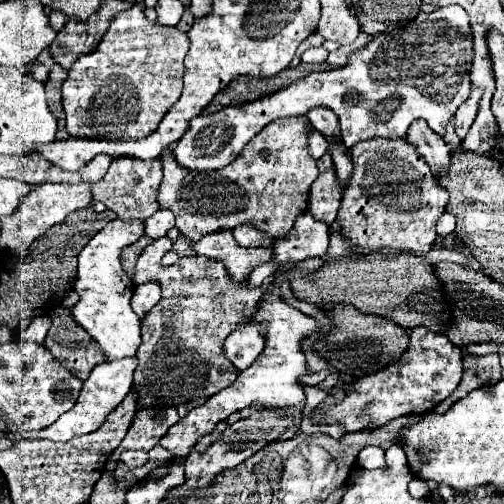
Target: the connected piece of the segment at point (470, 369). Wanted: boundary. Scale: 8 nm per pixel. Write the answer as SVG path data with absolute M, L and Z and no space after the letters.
M466 355L464 357L464 377L460 381L460 385L456 387L456 391L444 399L434 411L448 411L458 399L466 397L472 389L482 387L490 381L500 381L500 363L498 363L498 355L488 355L488 357L474 357L474 355Z

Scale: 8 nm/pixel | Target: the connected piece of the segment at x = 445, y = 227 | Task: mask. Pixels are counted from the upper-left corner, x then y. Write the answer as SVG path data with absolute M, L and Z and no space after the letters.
M444 213L444 215L438 219L438 223L436 223L436 233L438 233L440 237L446 237L448 233L454 231L454 225L456 225L456 219L454 219L450 213Z

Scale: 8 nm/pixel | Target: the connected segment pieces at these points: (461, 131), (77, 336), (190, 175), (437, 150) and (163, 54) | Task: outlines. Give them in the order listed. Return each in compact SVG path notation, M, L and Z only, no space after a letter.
M476 87L476 89L472 89L470 97L458 107L458 111L454 115L454 125L456 125L456 133L458 133L460 139L464 139L464 135L470 129L470 125L474 123L476 113L478 113L478 103L480 103L482 95L484 95L484 89Z
M58 311L52 315L52 327L44 345L70 373L82 381L94 365L104 361L104 355L96 351L96 343L88 337L88 333L68 319L68 311Z
M306 117L276 119L266 125L230 165L208 173L180 167L166 149L160 155L164 167L164 179L158 191L160 207L176 215L178 231L192 243L208 233L240 225L252 225L270 239L286 237L294 227L294 219L306 213L310 185L318 177L316 161L308 153L308 129L310 123Z
M422 119L414 121L406 133L406 141L416 147L416 153L422 155L434 175L450 167L452 151L446 147L444 139L436 135Z
M132 5L130 9L114 15L114 19L110 21L110 27L104 33L104 39L98 43L98 47L88 55L80 55L80 59L76 59L72 69L68 69L68 77L62 83L62 107L64 107L64 113L66 113L66 131L72 137L88 137L88 139L142 139L142 137L148 137L152 131L156 131L164 113L178 101L178 97L182 93L182 73L184 73L184 63L182 61L186 57L188 45L190 45L190 41L188 41L186 33L178 31L176 27L150 23L144 17L144 5Z

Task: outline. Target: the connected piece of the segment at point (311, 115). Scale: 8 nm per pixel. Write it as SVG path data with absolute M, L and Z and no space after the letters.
M314 107L312 111L306 113L306 117L310 119L310 123L312 123L312 127L316 131L320 131L326 137L330 137L328 141L340 139L340 125L338 125L336 113L328 111L328 107Z

